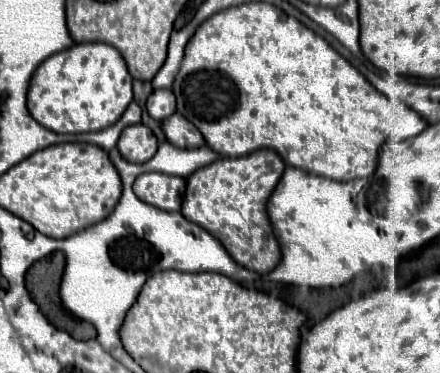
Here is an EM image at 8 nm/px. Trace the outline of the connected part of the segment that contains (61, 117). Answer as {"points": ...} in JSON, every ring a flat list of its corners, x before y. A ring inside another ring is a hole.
{"points":[[76,43,48,57,34,71,28,91,28,111,54,133,86,133,114,125,132,99,132,77,122,55,106,43]]}

